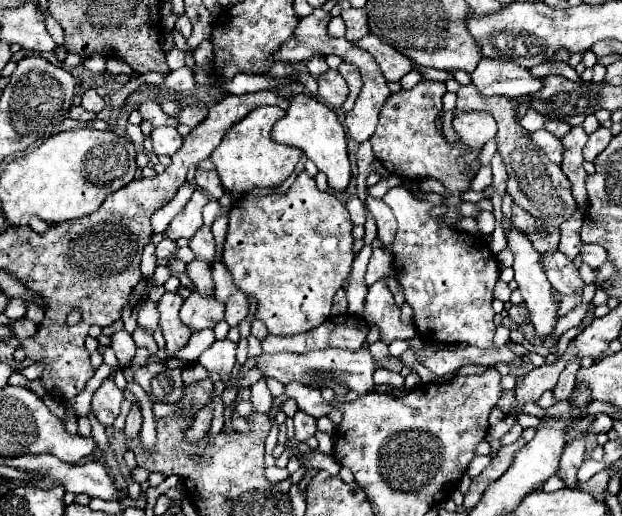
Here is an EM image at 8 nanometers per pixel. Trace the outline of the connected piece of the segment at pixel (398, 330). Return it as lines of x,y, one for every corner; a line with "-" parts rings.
376,281
368,287
362,317
380,329
380,341
386,345
396,339
410,341
416,337
416,329
412,325
402,325
400,307
394,303
394,297
384,281

